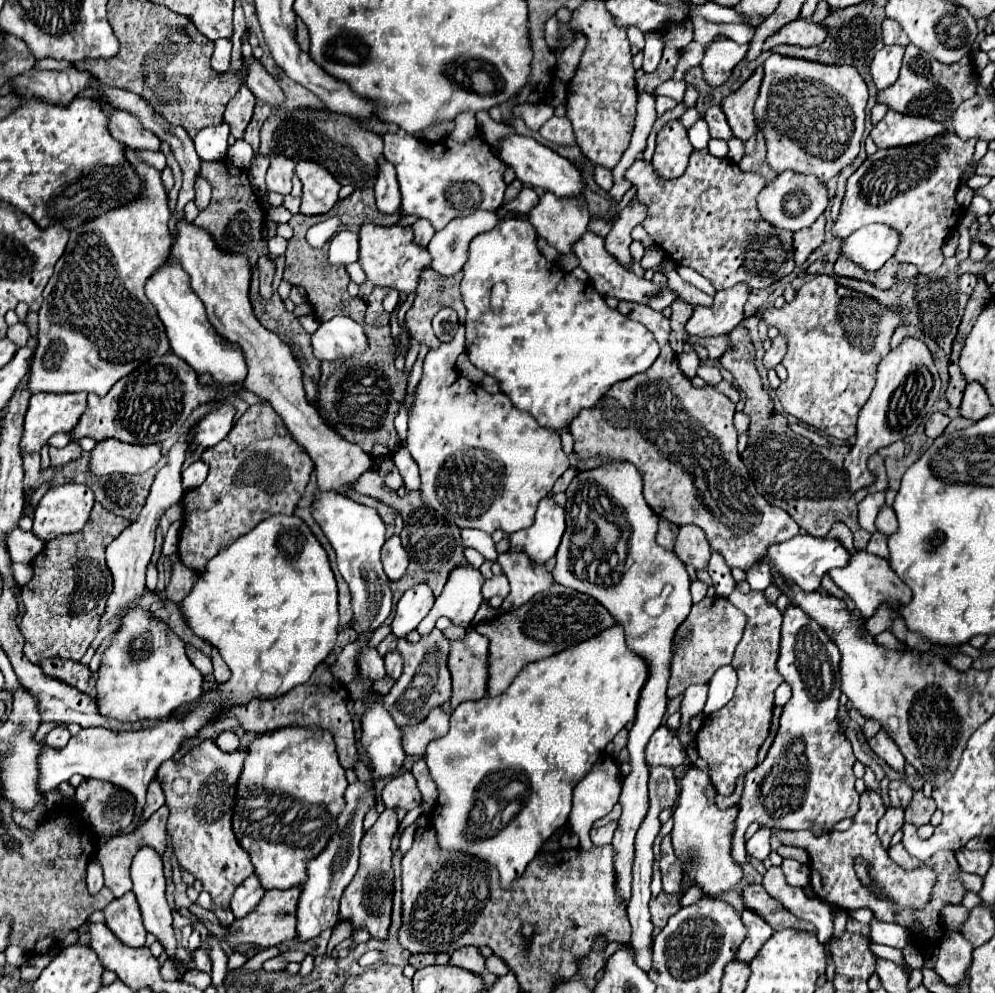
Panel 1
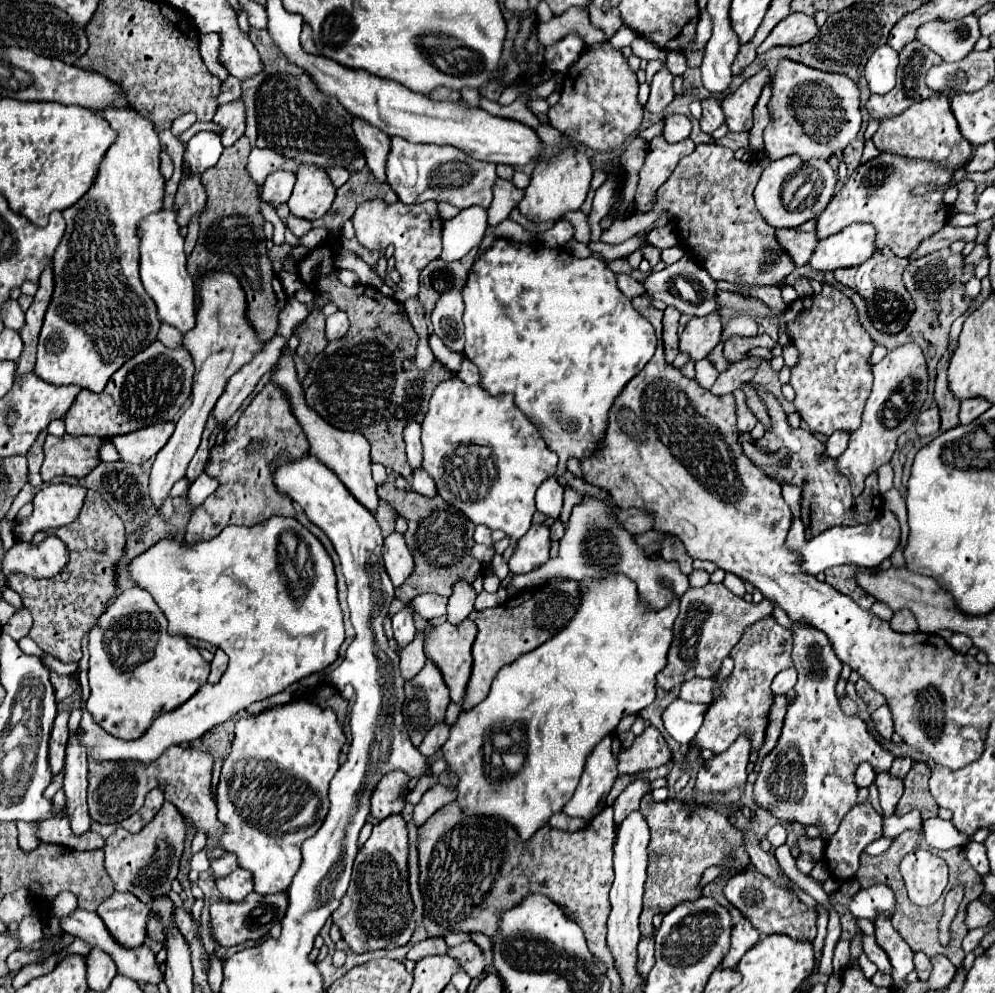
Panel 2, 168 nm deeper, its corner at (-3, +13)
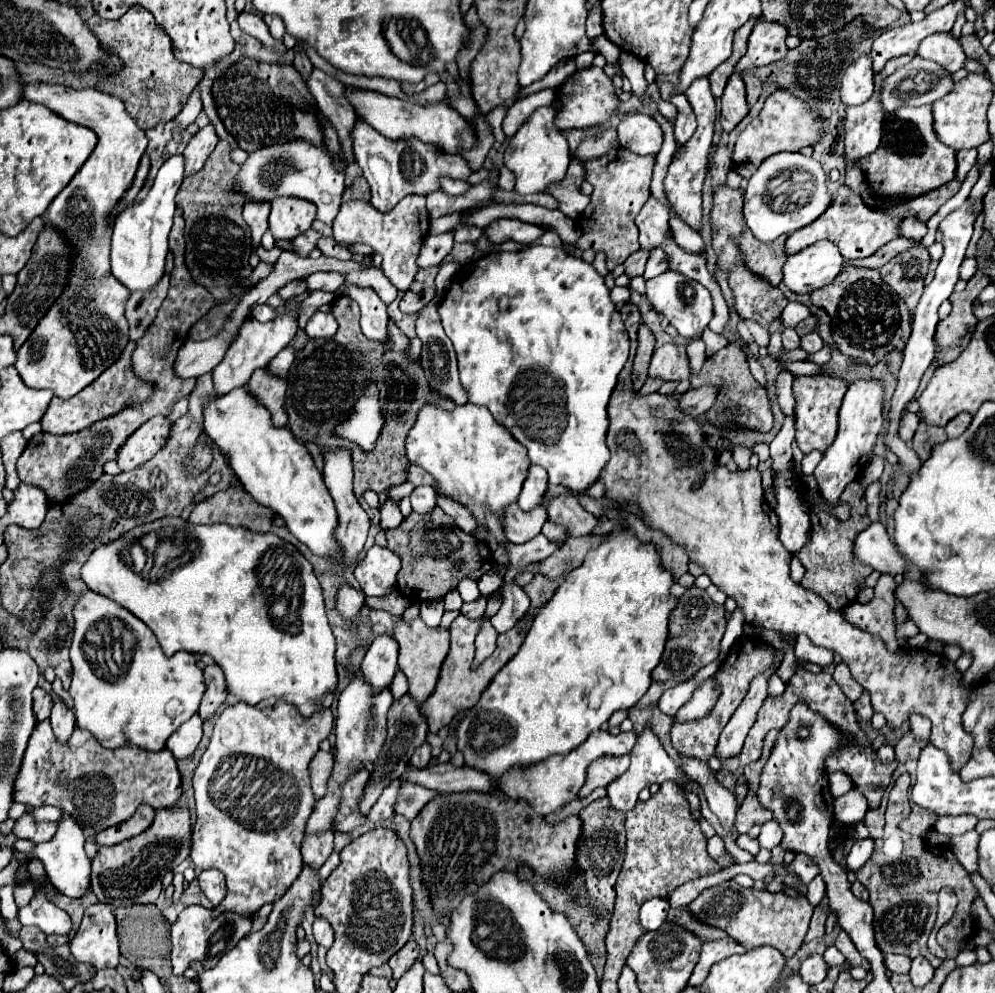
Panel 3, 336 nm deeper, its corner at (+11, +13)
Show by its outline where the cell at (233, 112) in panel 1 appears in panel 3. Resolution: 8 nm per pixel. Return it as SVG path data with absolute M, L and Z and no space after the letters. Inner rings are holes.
M205 125L203 129L199 129L193 139L187 143L185 151L183 151L183 159L185 159L185 175L183 177L191 177L197 171L201 171L201 167L205 165L207 157L211 155L211 151L217 145L217 135L213 125Z

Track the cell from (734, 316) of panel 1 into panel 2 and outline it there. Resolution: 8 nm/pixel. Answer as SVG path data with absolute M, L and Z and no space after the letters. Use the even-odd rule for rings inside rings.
M709 313L705 317L691 317L685 331L681 333L681 343L679 349L687 351L691 355L691 361L705 359L711 349L719 343L721 339L721 315Z

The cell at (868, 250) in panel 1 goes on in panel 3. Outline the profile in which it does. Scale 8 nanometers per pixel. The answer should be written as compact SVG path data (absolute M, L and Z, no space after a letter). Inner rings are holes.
M817 241L817 245L811 245L807 249L803 249L801 253L795 253L787 259L787 263L783 265L783 283L789 291L793 293L811 293L827 283L831 283L843 265L843 257L837 253L837 247L831 245L829 241Z

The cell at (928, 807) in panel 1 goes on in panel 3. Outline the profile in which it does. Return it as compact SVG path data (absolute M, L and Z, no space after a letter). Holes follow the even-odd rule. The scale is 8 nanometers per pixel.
M911 731L905 733L901 737L901 741L897 743L895 755L897 755L899 767L895 771L895 777L901 773L904 774L895 781L893 789L891 789L892 786L887 788L881 805L877 809L867 811L867 815L865 815L863 823L867 825L867 829L873 835L881 835L883 825L885 825L885 833L881 839L875 839L875 849L873 849L871 859L855 875L857 875L857 881L861 881L865 885L865 889L869 891L869 903L875 911L873 929L875 929L875 941L877 941L879 951L881 953L901 953L911 959L915 959L917 955L923 955L933 967L937 967L937 965L941 965L941 959L931 955L927 949L927 939L929 939L931 929L937 919L937 893L943 887L951 887L959 897L959 905L957 905L959 919L955 913L953 921L949 923L949 959L955 959L961 949L961 941L973 939L973 935L977 933L975 919L971 917L971 905L979 897L979 891L973 885L969 873L961 867L961 863L951 853L949 847L931 847L925 843L925 839L903 833L903 831L929 831L929 829L933 829L933 823L937 821L937 815L933 815L933 811L921 809L919 805L913 807L913 811L911 811L909 802L912 786L908 773L911 775L914 773L914 778L916 777L915 770L919 753L925 745L929 745L929 741L917 741ZM890 790L891 793L889 793ZM888 795L889 807L887 807ZM886 808L887 813L885 813ZM910 812L911 815L909 815ZM885 817L887 817L887 823L885 823ZM897 823L899 823L899 827L897 827Z

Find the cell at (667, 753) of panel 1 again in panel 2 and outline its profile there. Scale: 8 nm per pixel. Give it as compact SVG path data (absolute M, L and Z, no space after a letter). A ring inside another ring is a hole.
M649 725L639 737L635 737L633 745L619 753L619 775L635 773L641 769L653 769L667 763L673 757L665 737L657 727Z

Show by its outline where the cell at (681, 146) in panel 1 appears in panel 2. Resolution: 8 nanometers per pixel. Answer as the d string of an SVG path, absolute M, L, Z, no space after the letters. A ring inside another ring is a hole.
M663 135L649 141L647 157L639 173L639 187L635 193L635 211L649 211L655 191L669 179L677 163L695 149L695 143L687 137L677 143L669 143Z

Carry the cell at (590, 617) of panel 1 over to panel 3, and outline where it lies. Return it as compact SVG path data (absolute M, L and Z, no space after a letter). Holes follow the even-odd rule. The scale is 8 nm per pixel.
M459 615L459 617L453 621L451 629L449 629L449 633L451 633L451 637L449 637L449 653L447 653L447 657L445 657L445 661L443 661L443 665L441 665L441 673L439 673L437 687L435 687L433 693L427 697L427 701L423 701L423 703L419 705L423 717L425 717L427 723L429 723L429 731L431 731L431 733L437 733L439 729L447 727L447 725L451 723L451 719L453 719L457 713L461 713L461 711L471 709L473 705L477 705L477 701L479 701L481 693L485 691L485 687L491 683L491 679L497 675L497 671L501 671L501 667L519 651L519 647L521 647L521 643L523 643L521 625L517 623L517 627L513 627L513 629L507 631L505 635L499 635L495 653L493 653L487 661L483 661L477 669L473 669L473 667L471 667L473 657L475 657L475 645L473 645L473 643L475 643L475 635L477 635L479 627L481 627L481 619L473 621L473 619L469 619L469 617Z

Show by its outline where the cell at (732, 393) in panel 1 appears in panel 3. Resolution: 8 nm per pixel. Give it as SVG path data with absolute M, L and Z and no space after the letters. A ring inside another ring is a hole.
M737 447L735 451L733 451L733 459L735 459L735 463L739 465L739 471L747 471L751 465L749 465L749 451L745 449L745 447Z

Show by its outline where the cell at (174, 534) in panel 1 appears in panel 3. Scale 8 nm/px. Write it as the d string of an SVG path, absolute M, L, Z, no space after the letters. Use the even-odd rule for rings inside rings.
M85 591L73 607L73 639L71 639L71 663L73 663L73 683L69 695L75 703L75 719L79 729L87 729L105 749L117 747L139 747L145 751L165 749L169 735L185 721L189 721L203 699L205 679L203 671L197 667L197 657L193 653L179 651L173 657L165 657L157 637L151 629L127 609L117 607L115 601L107 601L99 593Z

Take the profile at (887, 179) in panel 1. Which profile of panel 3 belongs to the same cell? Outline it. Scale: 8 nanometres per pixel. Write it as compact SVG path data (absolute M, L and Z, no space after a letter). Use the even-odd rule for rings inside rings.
M841 187L835 195L835 201L833 205L817 219L813 221L813 225L809 225L809 229L799 229L797 233L791 233L787 237L787 243L785 243L785 253L787 255L793 255L793 253L799 253L801 249L821 241L821 239L827 239L827 241L833 241L837 247L839 247L839 253L843 255L845 261L853 261L853 259L863 259L863 257L869 257L873 255L881 245L889 243L891 239L895 239L899 235L899 223L901 219L897 217L889 217L885 211L879 211L879 209L871 209L867 207L861 197L857 197L849 187ZM843 199L849 199L847 205L843 205L841 201Z

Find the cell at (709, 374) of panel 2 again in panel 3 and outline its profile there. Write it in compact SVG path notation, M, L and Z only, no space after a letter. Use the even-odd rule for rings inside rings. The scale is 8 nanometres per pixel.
M695 339L687 345L687 353L689 353L689 363L691 369L697 373L697 369L701 369L703 361L705 361L705 343L701 339Z

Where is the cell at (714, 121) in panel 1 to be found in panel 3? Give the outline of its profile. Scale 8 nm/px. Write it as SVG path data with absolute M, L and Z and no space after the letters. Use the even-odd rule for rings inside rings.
M673 95L671 103L677 107L677 119L673 123L675 141L677 141L677 145L683 145L693 135L693 129L697 127L697 119L693 117L693 111L689 109L689 101L685 95L681 95L681 97Z

